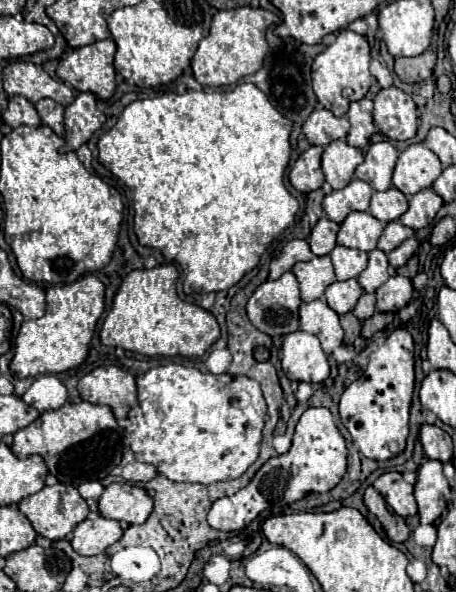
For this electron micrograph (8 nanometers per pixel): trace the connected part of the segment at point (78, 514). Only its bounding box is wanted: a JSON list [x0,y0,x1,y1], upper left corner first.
[19,484,89,540]

